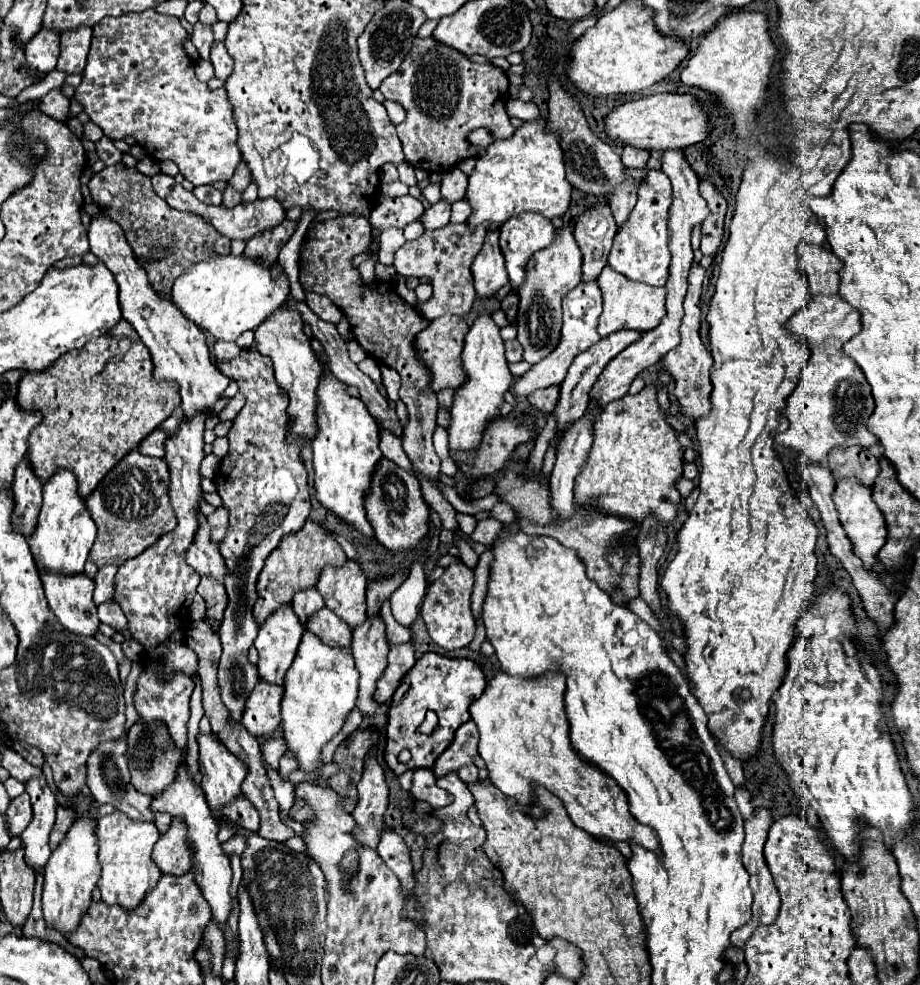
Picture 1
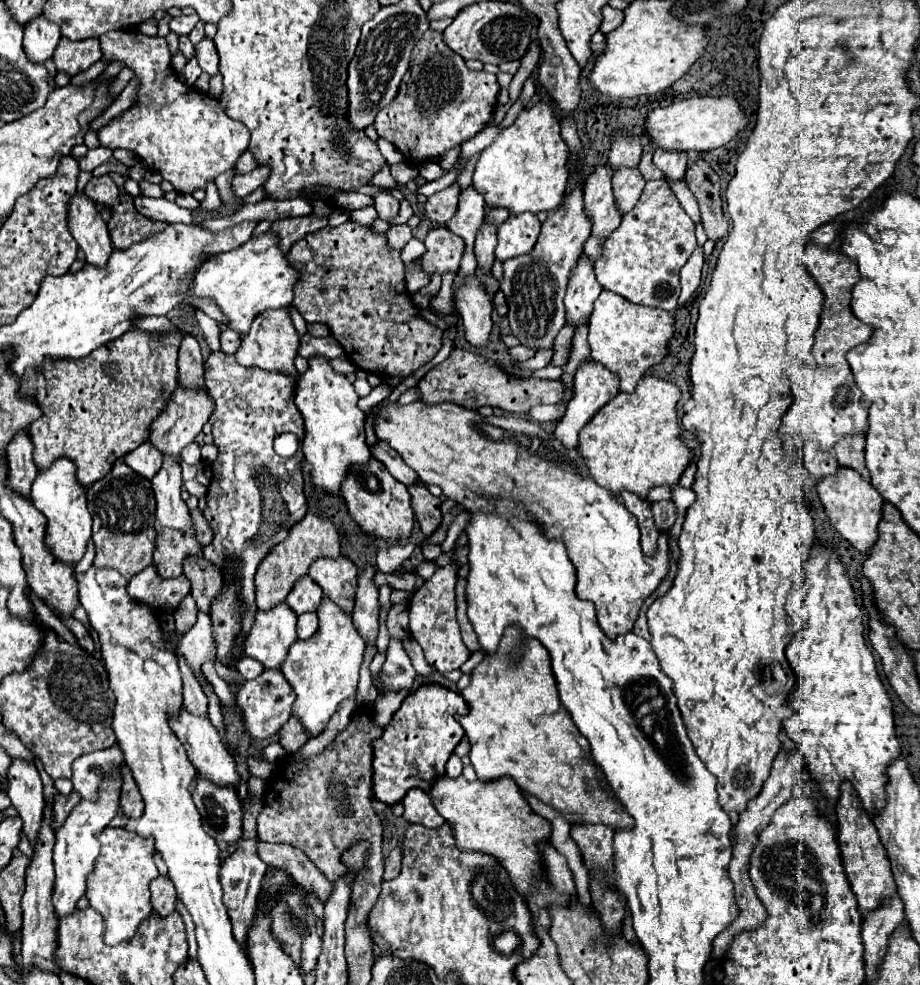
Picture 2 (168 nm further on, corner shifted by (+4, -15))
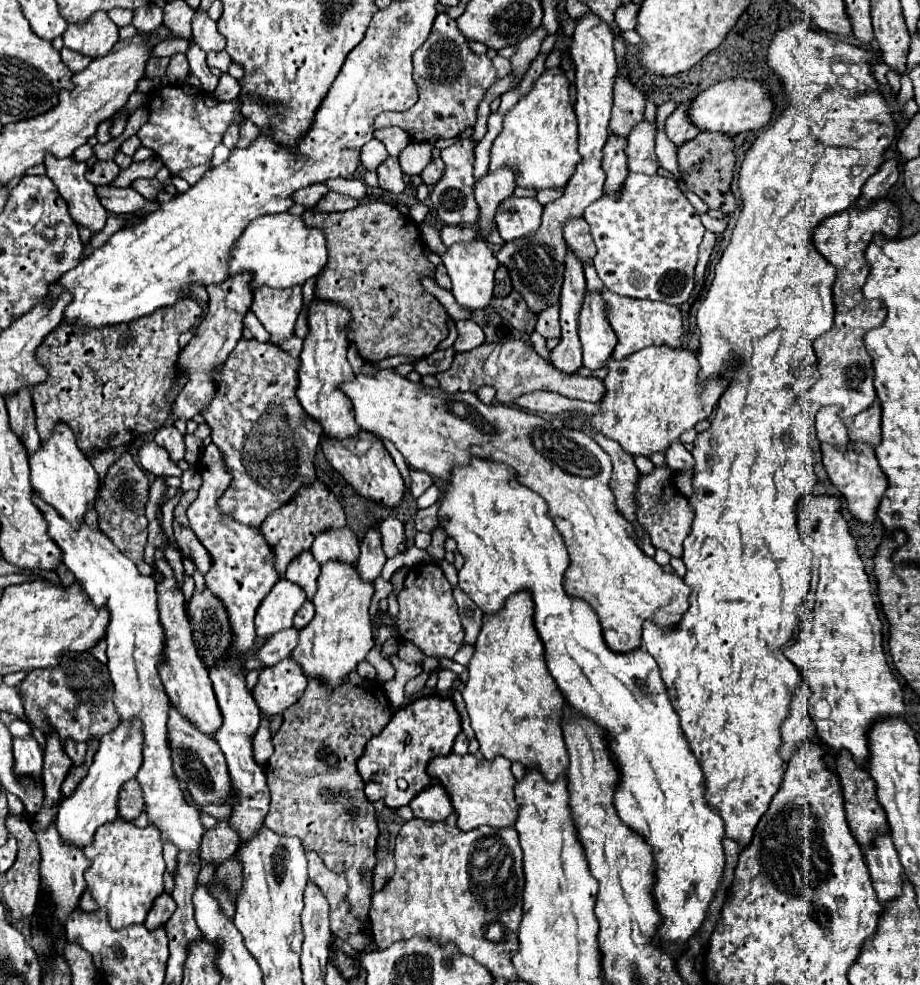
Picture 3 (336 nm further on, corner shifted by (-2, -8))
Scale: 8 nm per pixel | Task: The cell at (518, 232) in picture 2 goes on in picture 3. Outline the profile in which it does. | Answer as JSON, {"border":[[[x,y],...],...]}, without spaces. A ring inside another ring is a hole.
{"border":[[[506,197],[494,215],[500,237],[512,241],[524,235],[530,235],[538,229],[542,215],[542,205],[530,197]]]}

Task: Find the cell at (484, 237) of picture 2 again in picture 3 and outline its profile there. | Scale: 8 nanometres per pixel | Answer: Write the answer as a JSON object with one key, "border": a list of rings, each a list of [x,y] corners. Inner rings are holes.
{"border":[[[498,169],[494,173],[488,171],[482,179],[474,181],[474,197],[480,207],[478,225],[482,237],[490,233],[498,205],[514,193],[514,187],[514,173],[510,173],[510,169]]]}

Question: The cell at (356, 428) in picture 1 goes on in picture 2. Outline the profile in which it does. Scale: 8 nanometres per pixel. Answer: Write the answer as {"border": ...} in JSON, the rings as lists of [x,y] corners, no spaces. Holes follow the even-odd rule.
{"border":[[[310,358],[310,368],[300,376],[296,386],[294,404],[304,416],[306,436],[302,440],[302,452],[310,464],[310,478],[316,490],[340,498],[340,484],[348,470],[356,464],[368,464],[372,458],[366,444],[364,422],[366,414],[358,408],[358,394],[344,374],[330,368],[328,358]]]}

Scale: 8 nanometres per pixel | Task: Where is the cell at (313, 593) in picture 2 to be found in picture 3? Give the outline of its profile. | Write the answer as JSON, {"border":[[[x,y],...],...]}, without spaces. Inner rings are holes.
{"border":[[[310,551],[294,557],[294,561],[288,565],[288,569],[284,573],[286,579],[290,579],[292,583],[300,585],[306,591],[308,599],[312,599],[316,593],[318,575],[320,575],[320,565],[318,565],[318,561],[314,561]]]}

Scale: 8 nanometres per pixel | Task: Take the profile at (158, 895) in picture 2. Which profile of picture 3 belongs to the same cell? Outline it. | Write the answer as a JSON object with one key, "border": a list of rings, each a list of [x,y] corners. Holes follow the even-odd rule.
{"border":[[[160,895],[160,897],[156,899],[156,903],[152,905],[146,921],[144,921],[146,929],[158,929],[158,925],[164,925],[164,923],[172,917],[174,909],[176,909],[174,899],[172,899],[170,895]]]}

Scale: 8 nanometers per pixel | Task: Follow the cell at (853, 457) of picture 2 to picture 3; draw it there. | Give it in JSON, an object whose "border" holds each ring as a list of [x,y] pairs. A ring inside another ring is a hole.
{"border":[[[880,403],[870,405],[866,413],[858,413],[858,417],[854,417],[854,421],[848,427],[850,439],[876,447],[880,443],[880,413]]]}

